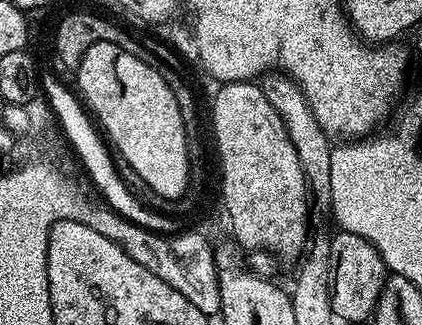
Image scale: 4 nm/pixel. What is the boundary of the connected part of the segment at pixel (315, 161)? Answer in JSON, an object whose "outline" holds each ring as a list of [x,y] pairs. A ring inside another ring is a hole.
{"outline":[[[271,72],[262,79],[265,100],[273,104],[277,116],[285,124],[285,132],[289,132],[289,140],[293,140],[293,148],[297,148],[297,160],[301,160],[301,172],[305,172],[307,189],[310,201],[313,203],[313,210],[319,214],[327,214],[331,209],[331,189],[329,188],[329,160],[333,149],[332,139],[319,124],[317,118],[309,108],[301,88],[296,85],[293,79],[282,72]]]}

